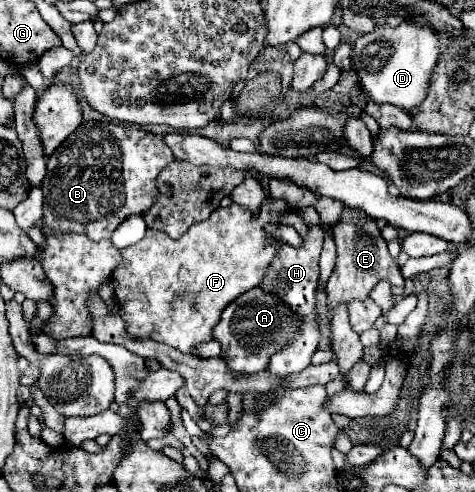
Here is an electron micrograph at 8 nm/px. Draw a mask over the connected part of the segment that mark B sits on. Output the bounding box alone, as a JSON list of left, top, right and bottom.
[42,119,172,241]

